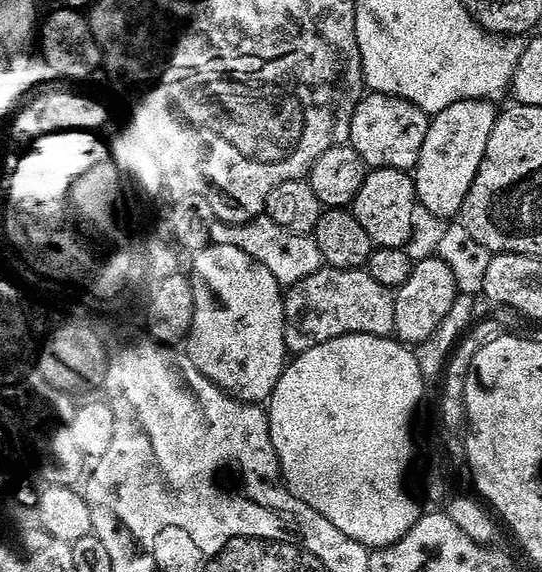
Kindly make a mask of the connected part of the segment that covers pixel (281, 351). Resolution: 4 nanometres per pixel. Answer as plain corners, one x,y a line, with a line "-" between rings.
212,243
204,246
201,250
196,251
192,255
193,263
187,267
189,275
189,283
193,289
193,299
195,300
195,312
191,320
191,328
189,329
189,337
183,343
184,353
189,355
191,364
195,364
195,368
199,368
199,372
203,372
203,376
207,376
207,380
211,380
218,388
225,391
232,398
238,398
240,402
251,402
261,404
272,394
275,384
279,380
281,371
285,368
287,361
287,351
285,348
285,300
283,297
283,286
277,282
272,272
260,263
259,260
253,259
247,252
241,251
231,244

